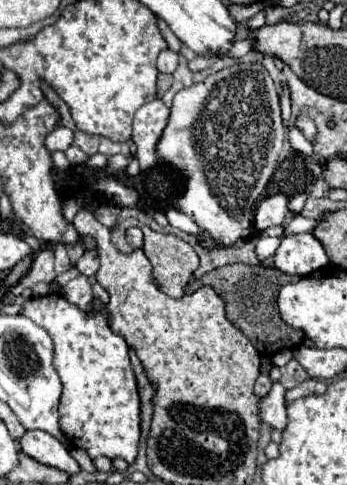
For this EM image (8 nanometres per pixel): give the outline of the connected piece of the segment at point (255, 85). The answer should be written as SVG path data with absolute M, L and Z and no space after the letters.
M240 63L212 73L204 81L176 93L164 137L160 137L156 149L164 163L170 163L186 175L186 191L174 201L174 207L192 217L210 239L234 245L252 233L250 215L278 165L282 145L284 125L270 75L260 63Z

